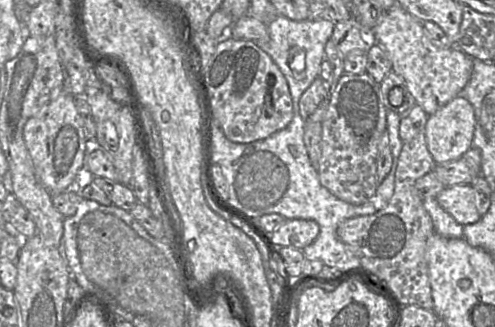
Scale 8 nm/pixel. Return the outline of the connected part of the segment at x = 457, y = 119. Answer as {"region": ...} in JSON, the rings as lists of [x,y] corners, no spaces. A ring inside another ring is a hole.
{"region":[[[462,95],[429,115],[424,134],[436,164],[455,160],[473,146],[476,122],[474,107]]]}

